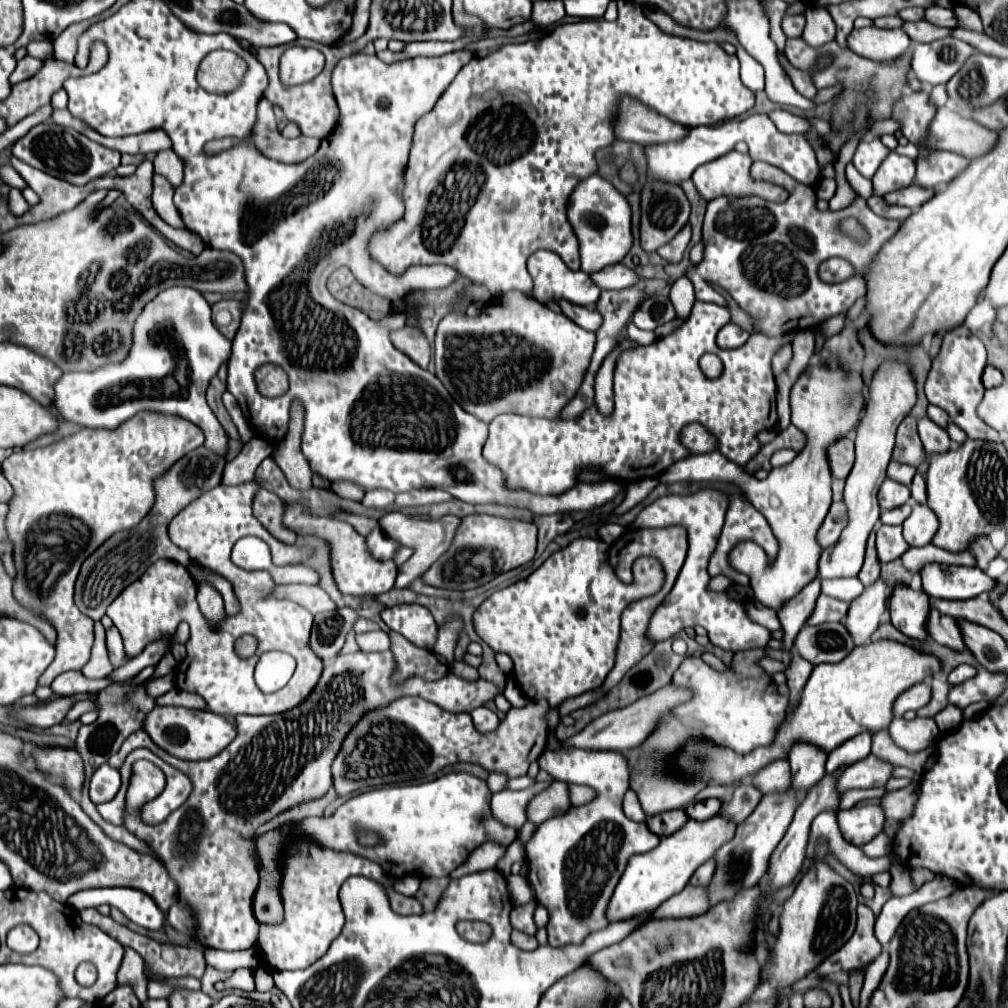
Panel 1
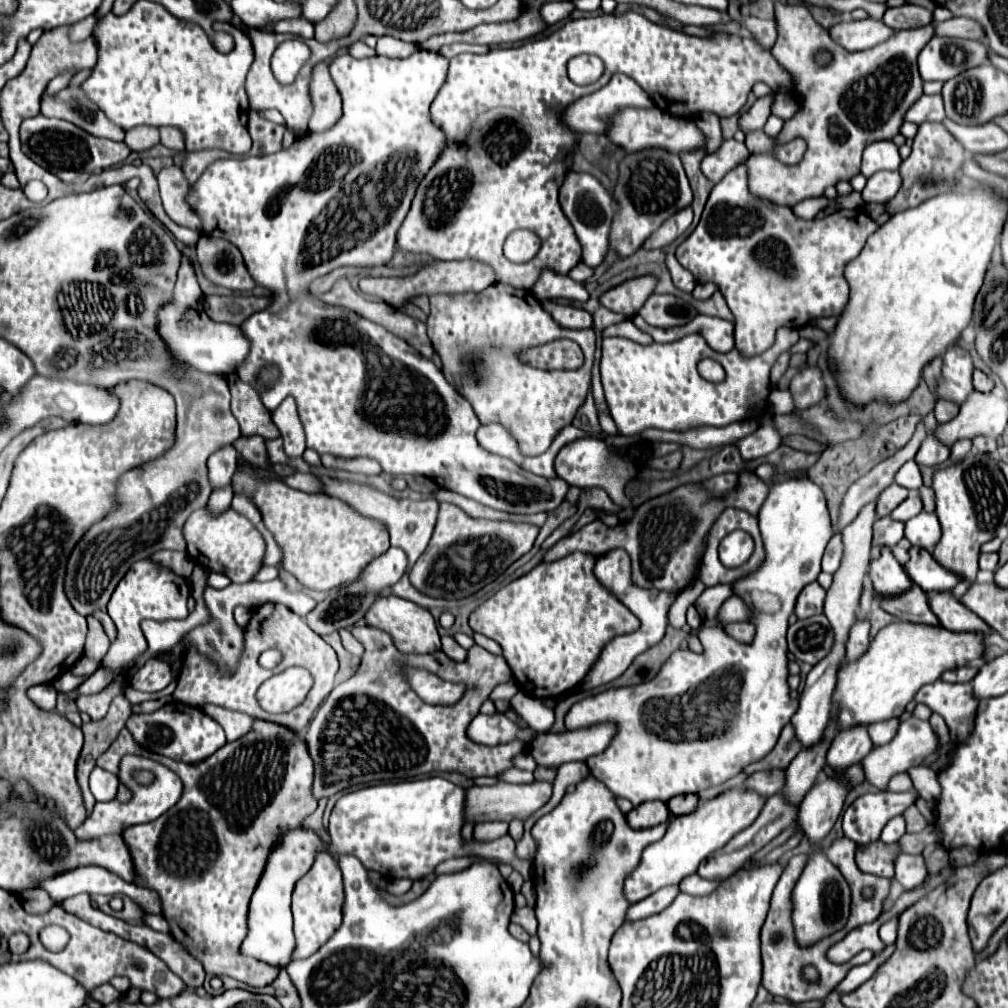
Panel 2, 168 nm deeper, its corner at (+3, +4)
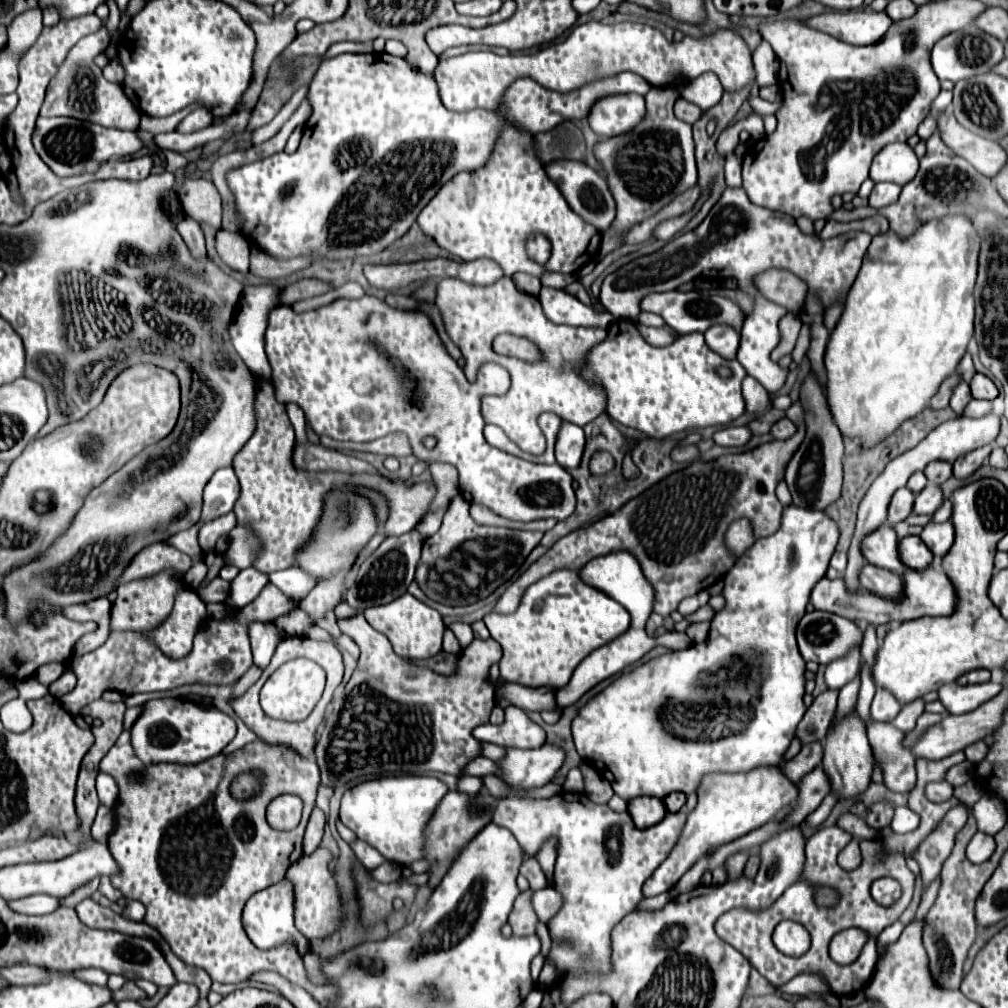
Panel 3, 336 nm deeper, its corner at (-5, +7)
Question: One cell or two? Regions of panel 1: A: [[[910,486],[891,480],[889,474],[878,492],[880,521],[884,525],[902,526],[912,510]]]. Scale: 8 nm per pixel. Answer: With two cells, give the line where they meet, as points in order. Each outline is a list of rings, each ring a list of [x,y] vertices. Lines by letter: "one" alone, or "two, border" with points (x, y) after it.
A: two, border (910, 501), (904, 502), (895, 508), (881, 511)

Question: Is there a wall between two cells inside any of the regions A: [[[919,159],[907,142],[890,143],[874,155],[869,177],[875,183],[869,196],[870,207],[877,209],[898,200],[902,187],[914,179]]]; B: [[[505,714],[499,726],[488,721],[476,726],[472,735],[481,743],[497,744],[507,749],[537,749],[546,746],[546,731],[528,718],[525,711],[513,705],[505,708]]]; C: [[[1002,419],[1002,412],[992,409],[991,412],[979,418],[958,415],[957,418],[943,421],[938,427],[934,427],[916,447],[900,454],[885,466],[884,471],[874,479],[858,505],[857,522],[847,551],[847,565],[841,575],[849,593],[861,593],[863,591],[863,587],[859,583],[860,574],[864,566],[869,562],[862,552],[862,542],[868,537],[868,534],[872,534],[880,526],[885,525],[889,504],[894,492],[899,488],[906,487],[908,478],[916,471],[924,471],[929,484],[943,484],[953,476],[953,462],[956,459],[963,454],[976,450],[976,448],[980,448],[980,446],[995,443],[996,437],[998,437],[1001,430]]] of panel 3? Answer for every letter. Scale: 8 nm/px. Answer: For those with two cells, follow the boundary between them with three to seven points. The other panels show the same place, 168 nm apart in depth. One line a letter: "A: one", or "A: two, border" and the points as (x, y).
A: two, border (875, 183), (879, 181), (894, 181), (901, 187)
B: one
C: two, border (952, 463), (946, 459), (934, 459), (923, 470)

